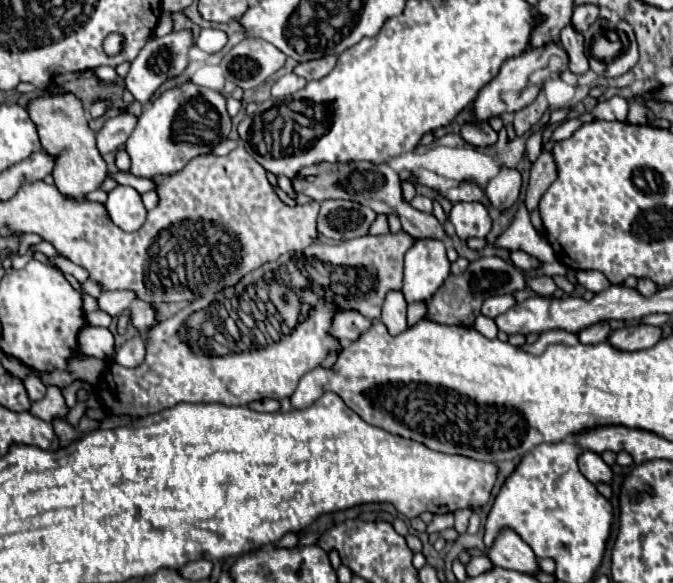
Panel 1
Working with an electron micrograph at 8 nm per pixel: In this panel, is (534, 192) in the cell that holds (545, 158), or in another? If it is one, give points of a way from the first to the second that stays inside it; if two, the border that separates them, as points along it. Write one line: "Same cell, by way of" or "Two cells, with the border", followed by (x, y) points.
Same cell, by way of (548, 168)

